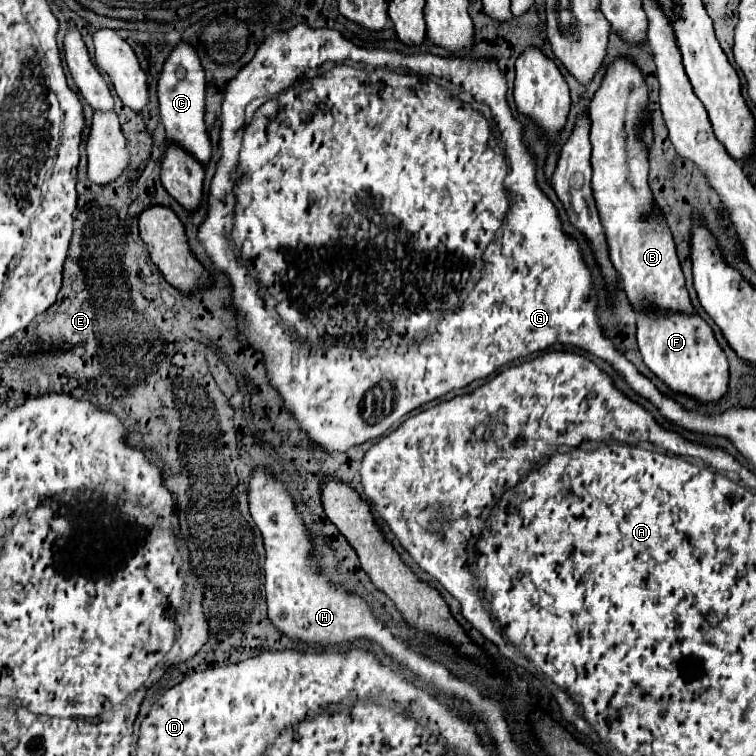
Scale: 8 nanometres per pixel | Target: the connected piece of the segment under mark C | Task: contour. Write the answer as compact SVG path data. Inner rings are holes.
M179 43L171 51L159 77L157 95L159 95L159 115L167 131L167 141L179 145L183 151L193 155L203 167L207 167L211 161L213 147L205 125L205 71L199 63L197 51L191 45Z

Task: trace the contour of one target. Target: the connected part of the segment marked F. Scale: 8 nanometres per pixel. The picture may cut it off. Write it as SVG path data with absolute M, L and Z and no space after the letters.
M637 311L637 341L643 363L657 375L673 393L693 397L697 403L715 403L727 395L729 363L719 347L711 327L695 315L655 315Z

